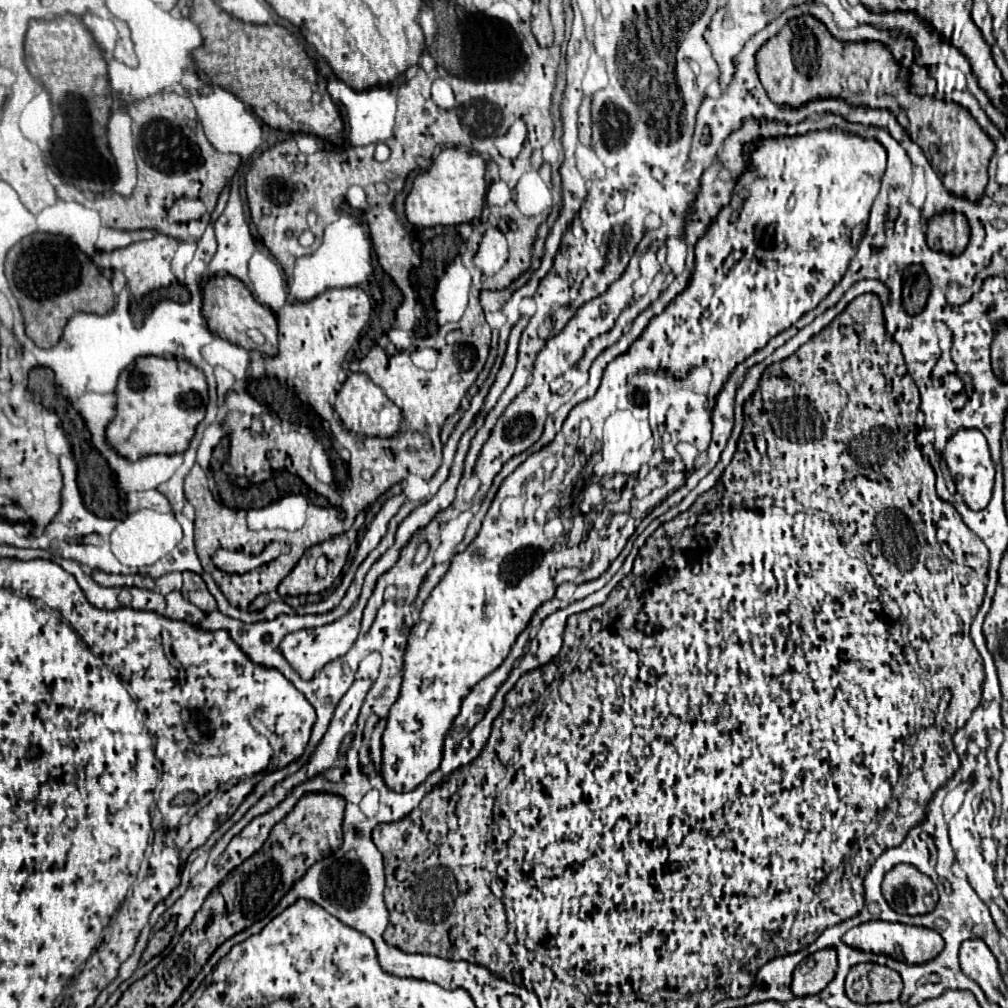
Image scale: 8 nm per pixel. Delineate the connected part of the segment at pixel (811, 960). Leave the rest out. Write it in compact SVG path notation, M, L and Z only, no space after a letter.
M822 949L808 955L796 969L792 979L792 993L796 997L808 997L820 993L836 975L836 951Z

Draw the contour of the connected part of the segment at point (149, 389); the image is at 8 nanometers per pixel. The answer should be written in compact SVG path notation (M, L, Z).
M136 359L122 371L116 393L116 417L106 429L106 439L120 455L132 461L156 453L184 453L208 405L204 373L186 359Z

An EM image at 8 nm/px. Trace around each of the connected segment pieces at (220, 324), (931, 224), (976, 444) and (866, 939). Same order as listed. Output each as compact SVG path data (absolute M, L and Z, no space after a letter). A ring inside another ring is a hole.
M214 275L208 279L208 283L204 285L204 319L208 323L208 327L230 343L236 343L244 349L258 349L260 353L268 355L268 357L276 357L278 355L278 319L276 313L272 309L268 309L266 305L258 303L254 299L254 295L250 293L250 289L236 277L230 275ZM250 329L258 329L264 335L264 343L262 345L254 345L252 339L248 337Z
M940 213L928 221L926 243L932 251L960 255L968 245L968 223L960 213Z
M960 429L946 443L942 457L950 469L950 475L956 483L958 493L964 497L966 505L972 511L982 511L990 503L992 487L994 487L994 463L990 459L990 451L988 451L988 443L986 443L984 435L978 429Z
M868 921L858 927L852 927L842 937L848 947L854 947L858 951L876 953L876 955L890 955L896 961L910 963L910 965L922 965L932 961L940 951L944 949L944 939L934 929L926 927L910 927L904 923L888 923L888 921Z

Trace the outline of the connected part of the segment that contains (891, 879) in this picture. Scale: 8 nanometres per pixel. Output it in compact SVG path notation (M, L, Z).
M896 865L882 881L882 893L896 913L924 915L938 903L938 889L912 865Z

